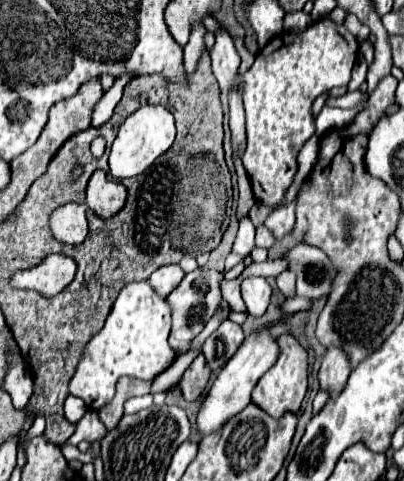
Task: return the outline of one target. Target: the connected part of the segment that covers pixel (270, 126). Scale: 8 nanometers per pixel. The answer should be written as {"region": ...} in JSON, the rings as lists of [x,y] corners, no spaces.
{"region":[[[324,18],[302,32],[282,32],[272,38],[272,42],[258,52],[252,68],[242,74],[248,136],[242,162],[252,176],[254,196],[264,206],[280,208],[284,204],[286,190],[298,170],[296,156],[304,142],[316,132],[312,102],[322,92],[348,84],[356,54],[358,42],[350,40],[336,22]]]}

